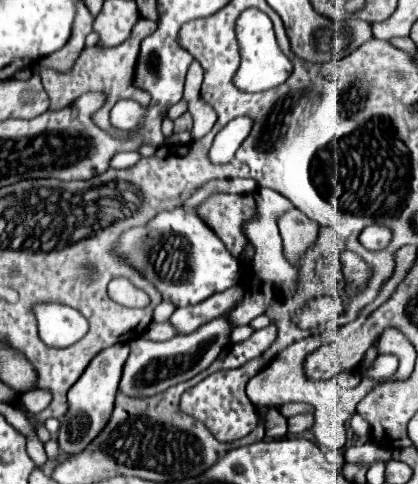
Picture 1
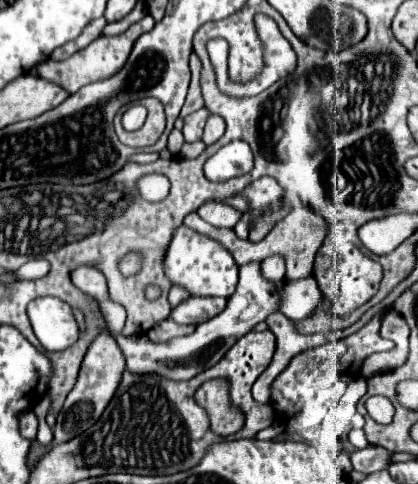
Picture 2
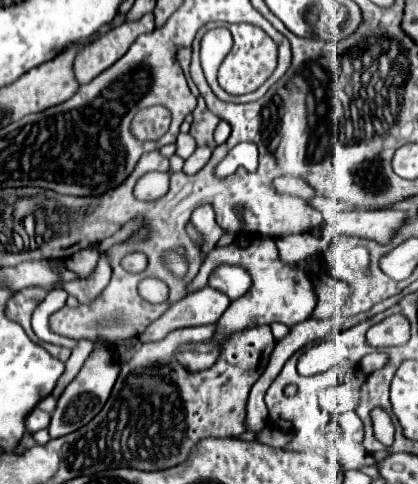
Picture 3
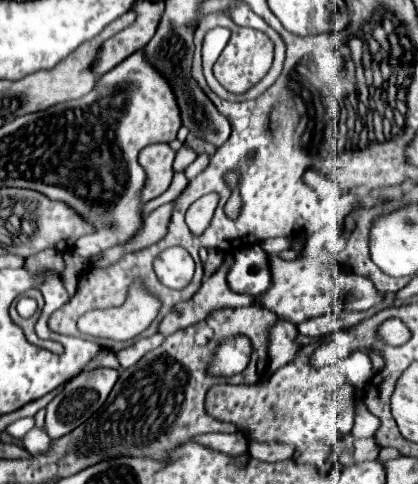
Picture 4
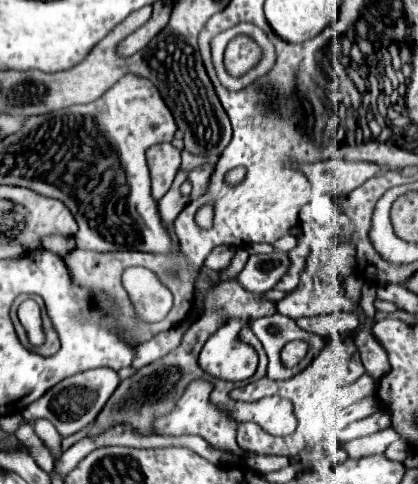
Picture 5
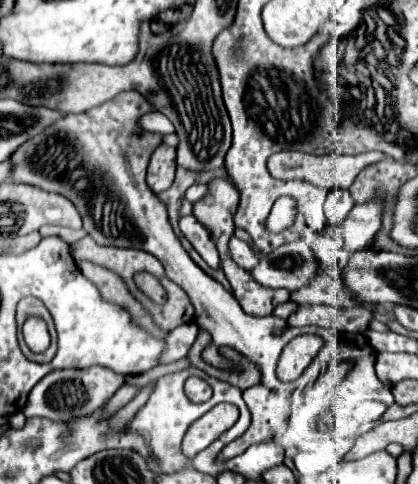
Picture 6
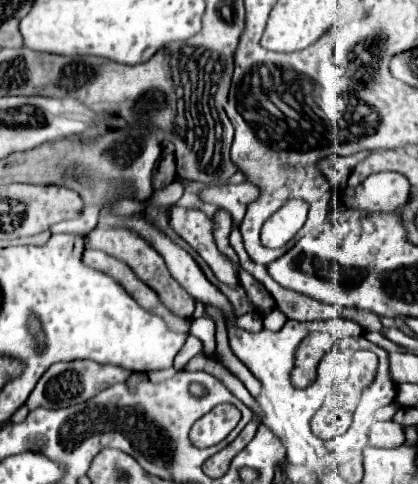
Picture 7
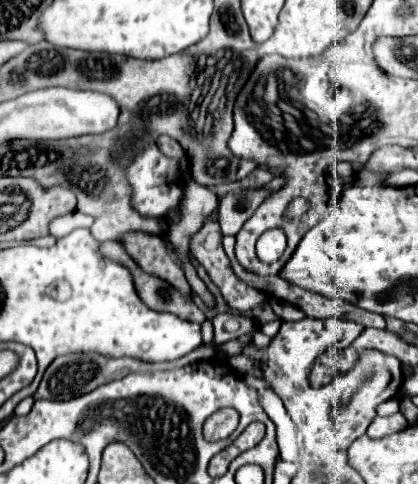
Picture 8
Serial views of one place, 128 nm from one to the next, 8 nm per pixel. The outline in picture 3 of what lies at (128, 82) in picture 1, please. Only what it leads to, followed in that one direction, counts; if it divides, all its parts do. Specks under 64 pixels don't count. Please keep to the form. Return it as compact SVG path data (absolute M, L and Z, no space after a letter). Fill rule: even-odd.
M146 14L146 18L124 22L120 28L114 28L100 36L94 44L86 46L74 62L74 72L80 84L88 84L116 60L120 60L130 44L140 36L154 30L154 14ZM154 106L140 110L132 122L132 134L138 140L156 140L160 138L170 124L170 112L164 106Z

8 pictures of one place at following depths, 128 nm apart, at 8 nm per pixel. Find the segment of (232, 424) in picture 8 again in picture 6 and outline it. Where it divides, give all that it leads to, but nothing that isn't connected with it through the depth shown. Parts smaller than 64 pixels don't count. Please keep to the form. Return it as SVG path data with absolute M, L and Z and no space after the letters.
M218 404L210 412L206 412L202 418L198 418L186 432L182 450L186 456L194 456L200 450L204 450L210 442L214 442L220 432L226 432L232 428L232 424L238 420L238 408L234 404Z

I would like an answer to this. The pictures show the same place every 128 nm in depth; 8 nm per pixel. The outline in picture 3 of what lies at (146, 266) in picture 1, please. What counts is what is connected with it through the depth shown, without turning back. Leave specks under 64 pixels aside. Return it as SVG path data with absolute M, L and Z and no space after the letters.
M220 266L210 274L208 286L218 288L224 292L230 300L236 300L244 296L252 286L252 276L242 266Z

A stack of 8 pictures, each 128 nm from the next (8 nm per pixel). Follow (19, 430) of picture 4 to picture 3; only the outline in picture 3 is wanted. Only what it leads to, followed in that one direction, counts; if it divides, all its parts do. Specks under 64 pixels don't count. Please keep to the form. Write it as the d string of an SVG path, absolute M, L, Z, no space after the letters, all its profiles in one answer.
M34 408L34 410L26 416L24 426L26 426L26 432L34 434L34 432L38 432L38 430L46 428L46 426L48 426L48 422L50 422L50 414L42 412L40 408Z

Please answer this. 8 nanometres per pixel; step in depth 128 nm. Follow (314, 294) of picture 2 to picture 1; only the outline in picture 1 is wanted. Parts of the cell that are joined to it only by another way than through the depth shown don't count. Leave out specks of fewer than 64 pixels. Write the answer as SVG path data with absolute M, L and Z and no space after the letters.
M260 188L258 194L254 194L254 198L256 198L256 216L252 220L244 222L244 234L256 248L250 268L258 278L270 278L278 286L278 290L282 292L284 298L292 298L300 290L298 272L284 262L282 238L278 234L278 216L282 216L282 212L292 208L292 202L288 202L284 196L280 196L280 192L268 190L268 188Z

